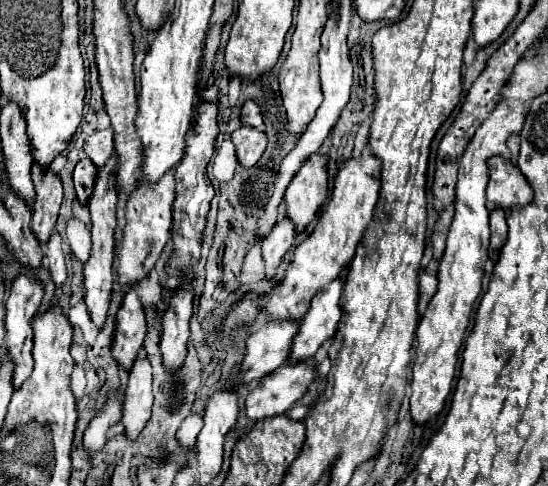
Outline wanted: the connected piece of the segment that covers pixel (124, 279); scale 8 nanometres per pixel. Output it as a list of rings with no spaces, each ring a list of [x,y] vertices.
[[[169,170],[157,184],[143,182],[139,188],[129,196],[125,206],[125,228],[123,228],[123,240],[119,246],[119,266],[117,266],[117,282],[125,288],[131,286],[151,274],[155,268],[155,262],[159,260],[163,248],[169,242],[169,230],[171,230],[171,206],[175,200],[175,178],[173,170]]]

